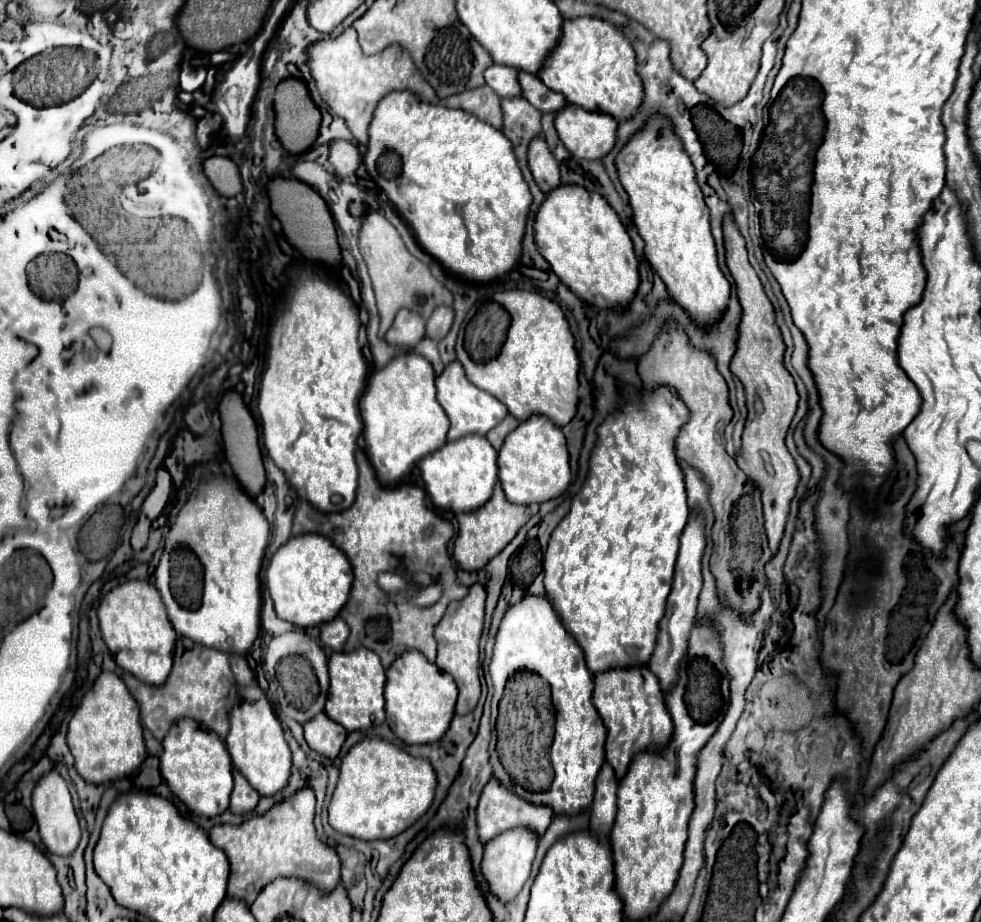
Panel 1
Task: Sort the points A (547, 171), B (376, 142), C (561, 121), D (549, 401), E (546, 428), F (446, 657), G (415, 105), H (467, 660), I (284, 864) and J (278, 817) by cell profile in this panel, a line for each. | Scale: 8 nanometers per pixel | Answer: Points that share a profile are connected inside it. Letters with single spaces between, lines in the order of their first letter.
A
B G
C
D
E
F H
I J

